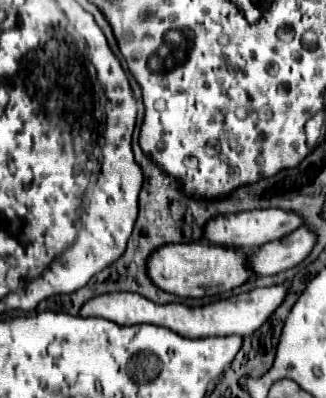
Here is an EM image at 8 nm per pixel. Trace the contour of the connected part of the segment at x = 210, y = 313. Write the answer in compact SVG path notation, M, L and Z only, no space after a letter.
M278 285L266 287L266 289L252 289L248 293L240 293L236 297L214 301L214 303L200 305L200 307L188 307L182 303L158 305L138 293L118 291L118 293L106 293L106 295L88 299L80 309L80 317L104 317L104 319L112 319L120 325L154 323L154 325L172 329L178 335L190 337L190 339L212 337L212 335L246 337L246 335L252 335L252 331L256 331L260 327L260 323L264 323L264 319L268 319L268 315L272 315L272 311L276 311L276 307L280 307L280 303L284 301L284 291L286 291L286 287L278 287Z

